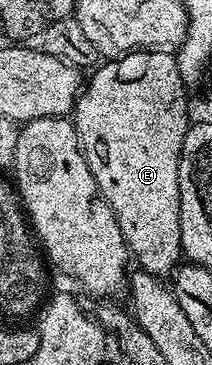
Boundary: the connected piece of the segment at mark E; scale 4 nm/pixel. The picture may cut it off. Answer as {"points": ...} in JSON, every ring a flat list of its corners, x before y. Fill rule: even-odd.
{"points":[[147,49,106,60,92,73,93,78,84,82,71,114,81,153,87,159,87,167,91,167,91,175,95,175,101,196,119,223,119,231,123,231,132,260,154,276,164,278,172,274,183,257,179,227,179,159,191,118,189,101,185,98,187,86,183,83,183,75,179,75,179,63,172,52]]}

